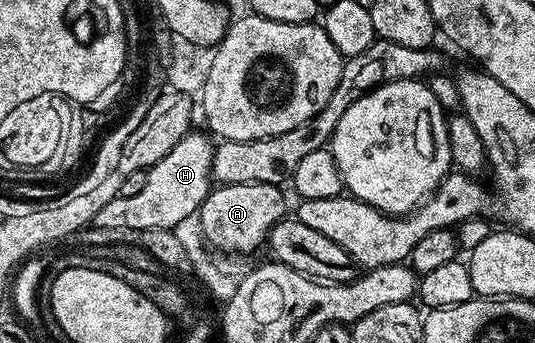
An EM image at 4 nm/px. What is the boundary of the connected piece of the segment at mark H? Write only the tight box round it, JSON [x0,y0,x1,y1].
[94,131,215,235]

